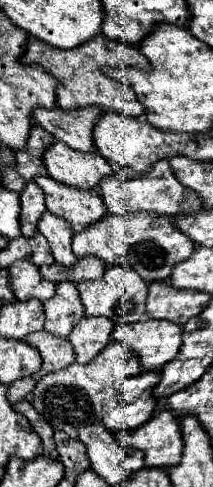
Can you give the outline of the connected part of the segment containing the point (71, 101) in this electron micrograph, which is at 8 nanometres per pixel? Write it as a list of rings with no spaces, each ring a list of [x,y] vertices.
[[[99,33],[97,37],[93,37],[89,43],[81,45],[81,47],[61,51],[61,49],[53,49],[49,45],[43,45],[43,41],[39,41],[35,37],[29,37],[27,51],[21,59],[23,59],[23,63],[41,65],[47,73],[51,73],[55,79],[59,79],[57,105],[65,111],[99,107],[103,111],[119,111],[119,113],[125,113],[125,115],[135,117],[135,119],[139,119],[145,113],[145,107],[137,101],[137,97],[129,85],[123,85],[115,79],[109,79],[101,71],[105,67],[123,67],[123,65],[135,67],[135,69],[149,69],[147,57],[143,57],[143,53],[137,47],[125,45],[121,41],[111,41]]]

